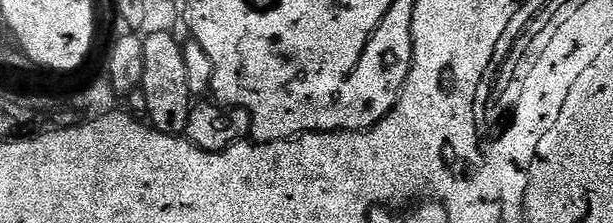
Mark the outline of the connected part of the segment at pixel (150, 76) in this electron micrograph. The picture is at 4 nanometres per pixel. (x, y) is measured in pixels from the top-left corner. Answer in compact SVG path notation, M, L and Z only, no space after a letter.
M154 30L142 38L144 44L144 76L141 88L147 100L149 125L162 134L185 135L192 109L192 95L188 88L188 72L184 68L183 43L177 42L166 30Z

